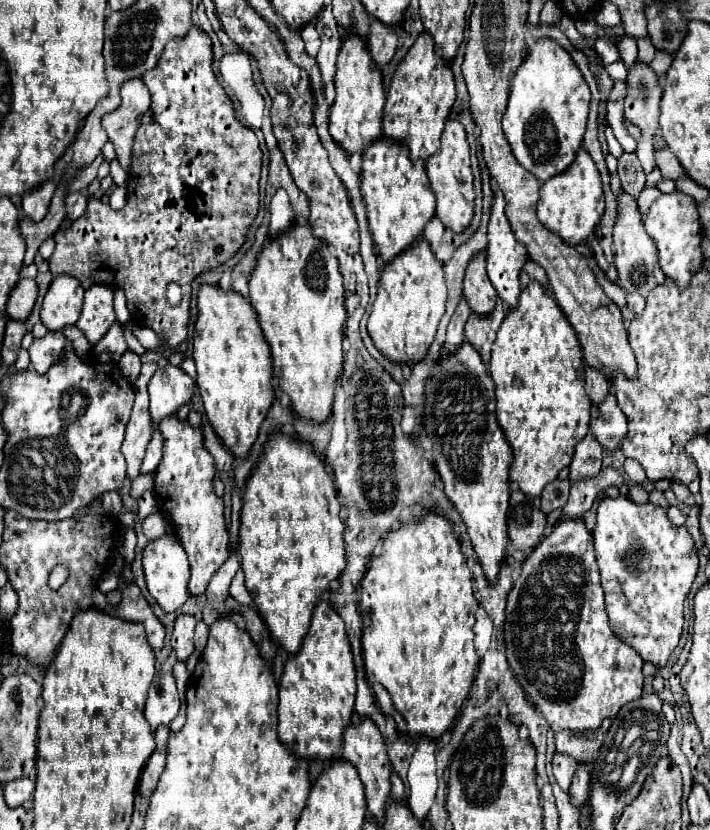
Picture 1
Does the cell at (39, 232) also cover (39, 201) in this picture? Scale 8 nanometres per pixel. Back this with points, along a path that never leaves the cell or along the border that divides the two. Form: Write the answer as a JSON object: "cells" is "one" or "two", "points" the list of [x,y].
{"cells":"two","points":[[21,215],[32,219],[34,222],[44,219],[45,215],[49,212],[52,198],[59,184]]}

